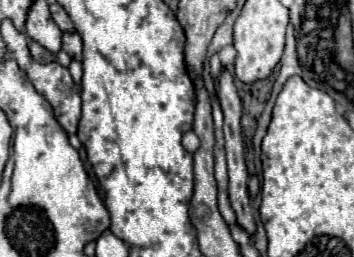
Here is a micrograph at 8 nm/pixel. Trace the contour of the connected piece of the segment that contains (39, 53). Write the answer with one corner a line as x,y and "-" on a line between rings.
28,42
28,50
30,50
30,54
32,54
32,58
36,60
36,62
40,62
40,64
46,64
46,62
52,62
54,60
54,56
46,50
46,48
40,48
38,46
38,42

